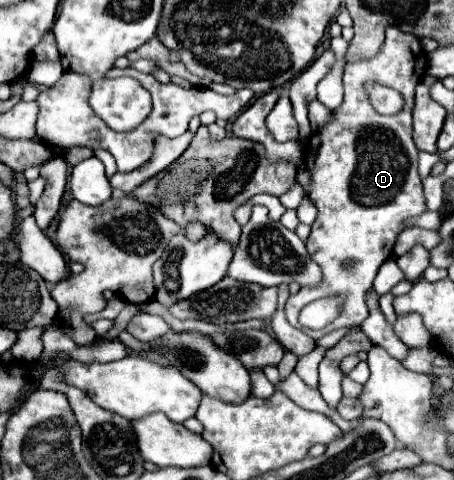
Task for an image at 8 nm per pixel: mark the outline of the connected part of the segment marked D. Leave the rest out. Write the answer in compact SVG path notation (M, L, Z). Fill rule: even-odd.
M396 26L386 28L386 40L380 48L380 52L368 60L358 60L352 64L346 64L344 70L344 102L332 112L332 122L328 122L322 130L312 134L312 138L306 144L306 166L312 176L312 186L308 192L308 198L318 208L318 216L312 224L312 232L306 240L306 250L310 258L320 266L322 280L314 288L302 288L296 296L290 296L286 302L286 318L288 322L306 332L310 338L318 340L332 330L338 328L350 328L360 326L364 318L368 316L368 308L364 304L364 296L368 288L372 288L374 276L378 268L392 256L394 242L398 234L402 232L404 220L418 216L426 212L424 196L422 196L422 182L418 176L418 148L412 140L412 108L414 108L415 88L426 75L427 55L422 50L420 40L410 33L403 32ZM366 84L382 84L388 88L398 90L406 104L400 114L394 116L382 116L376 114L374 106L370 104ZM326 296L344 296L344 308L340 318L334 320L334 324L326 326L324 330L308 330L300 326L298 314L300 310L316 298Z

